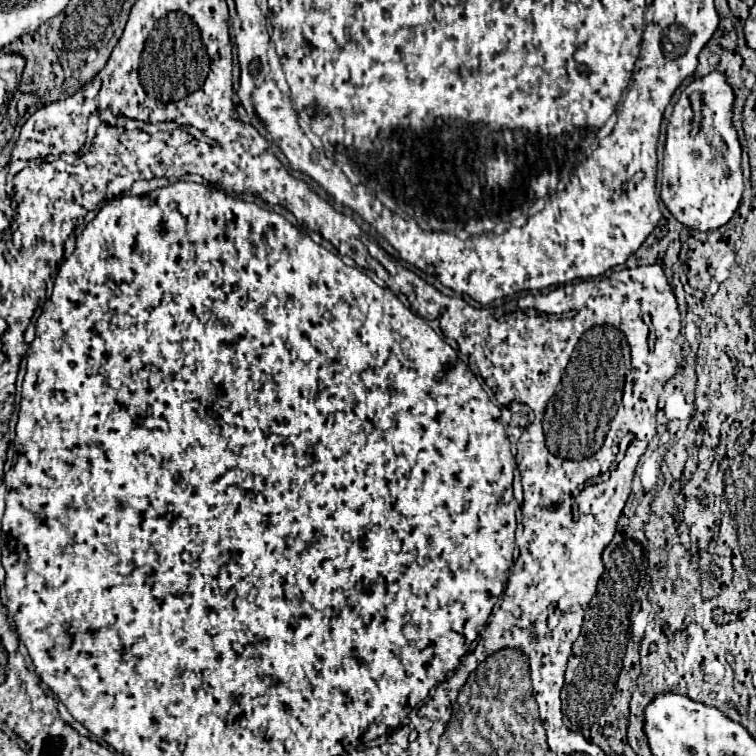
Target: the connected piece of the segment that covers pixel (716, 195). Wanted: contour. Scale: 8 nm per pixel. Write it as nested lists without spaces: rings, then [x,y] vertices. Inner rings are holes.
[[[712,71],[702,79],[694,79],[688,89],[682,91],[682,95],[668,123],[660,197],[670,209],[670,213],[686,227],[698,231],[712,231],[730,221],[730,217],[738,209],[744,191],[742,147],[738,141],[738,133],[732,125],[732,105],[736,95],[732,85],[728,83],[728,77],[720,71]],[[692,91],[702,91],[704,103],[704,117],[700,121],[700,131],[696,137],[690,137],[690,101],[682,101],[682,95],[690,95]]]

